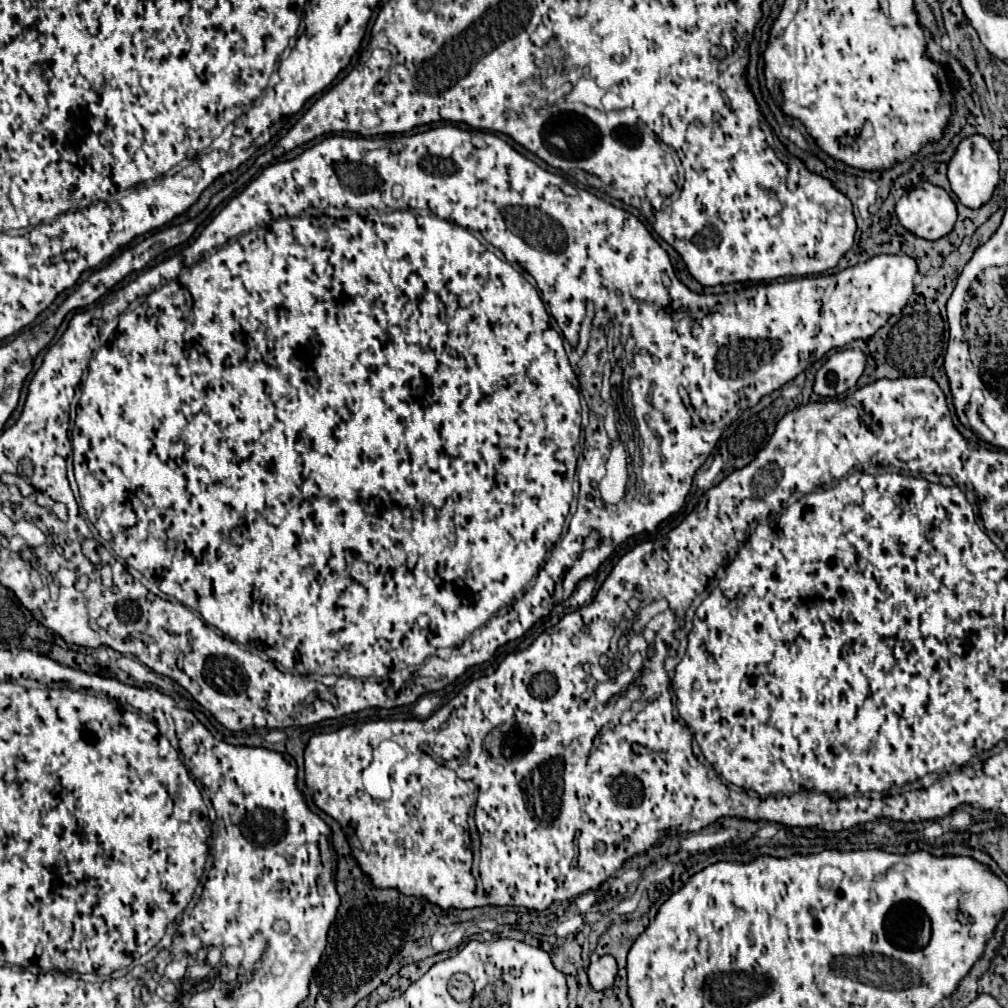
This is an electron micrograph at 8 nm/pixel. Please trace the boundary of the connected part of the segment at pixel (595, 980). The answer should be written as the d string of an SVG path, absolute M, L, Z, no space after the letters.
M604 955L604 957L594 959L594 961L590 963L590 967L588 967L590 985L592 985L596 991L612 989L616 977L618 977L618 965L616 965L616 959L610 957L610 955Z

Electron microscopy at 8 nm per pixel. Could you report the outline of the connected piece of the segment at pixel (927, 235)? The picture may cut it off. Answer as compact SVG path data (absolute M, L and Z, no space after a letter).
M920 183L896 203L900 225L922 239L936 241L948 235L956 223L956 205L950 195L932 183Z

